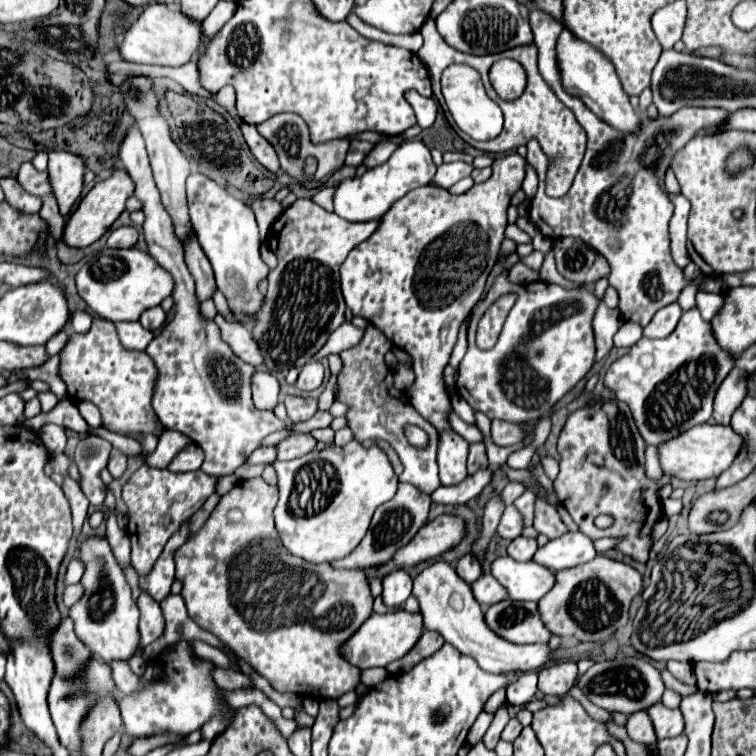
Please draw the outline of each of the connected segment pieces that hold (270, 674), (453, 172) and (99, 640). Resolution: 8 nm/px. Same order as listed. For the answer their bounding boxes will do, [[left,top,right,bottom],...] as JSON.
[[175,478,373,700],[433,162,473,188],[69,538,139,664]]

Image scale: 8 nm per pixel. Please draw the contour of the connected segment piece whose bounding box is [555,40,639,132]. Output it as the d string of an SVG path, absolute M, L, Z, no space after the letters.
M557 40L557 66L561 72L561 84L571 94L583 100L587 108L591 108L593 114L597 114L607 124L613 124L613 128L631 132L639 124L639 116L635 114L633 106L629 104L629 96L621 88L621 80L615 72L615 66L605 54L601 54L597 48L589 46L589 42L583 40Z

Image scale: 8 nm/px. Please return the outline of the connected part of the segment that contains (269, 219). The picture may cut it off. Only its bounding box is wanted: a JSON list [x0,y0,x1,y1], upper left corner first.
[251,198,279,238]

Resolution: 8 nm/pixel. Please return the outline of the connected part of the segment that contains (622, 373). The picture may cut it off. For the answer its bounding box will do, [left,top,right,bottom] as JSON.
[605,308,735,446]

